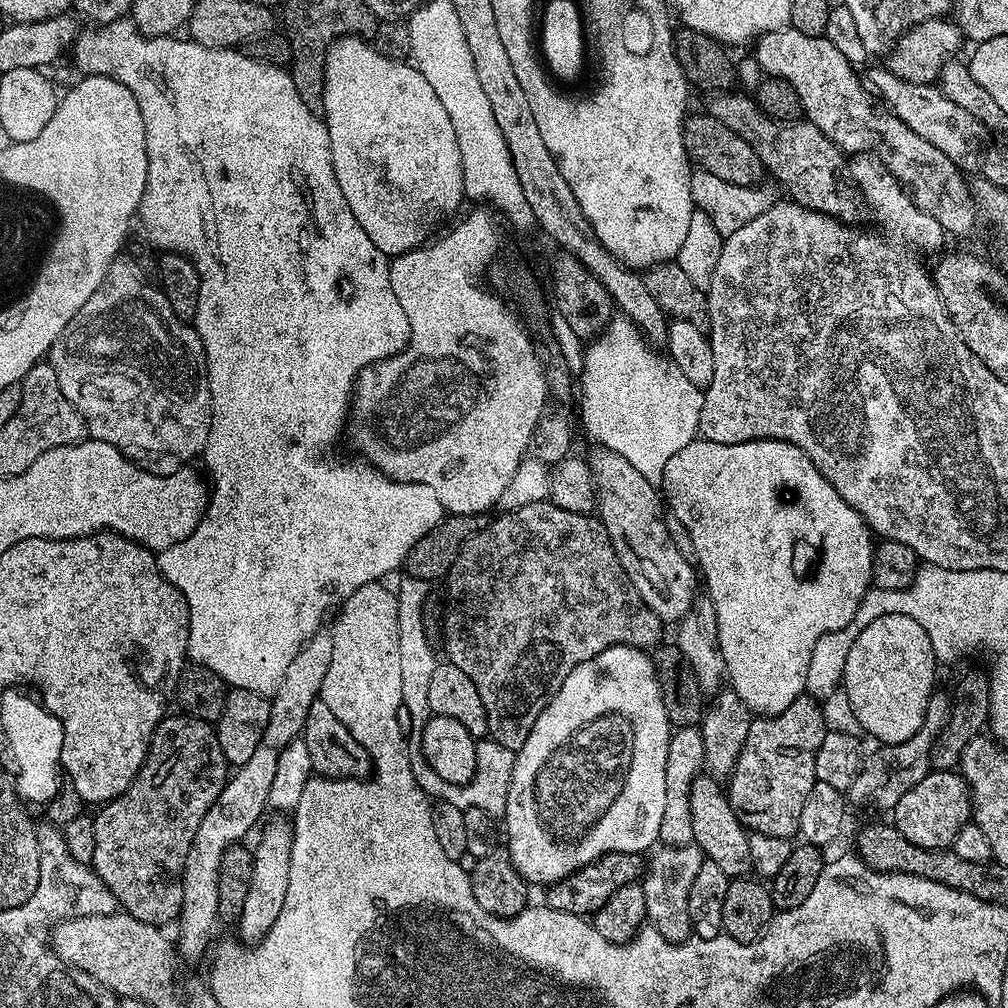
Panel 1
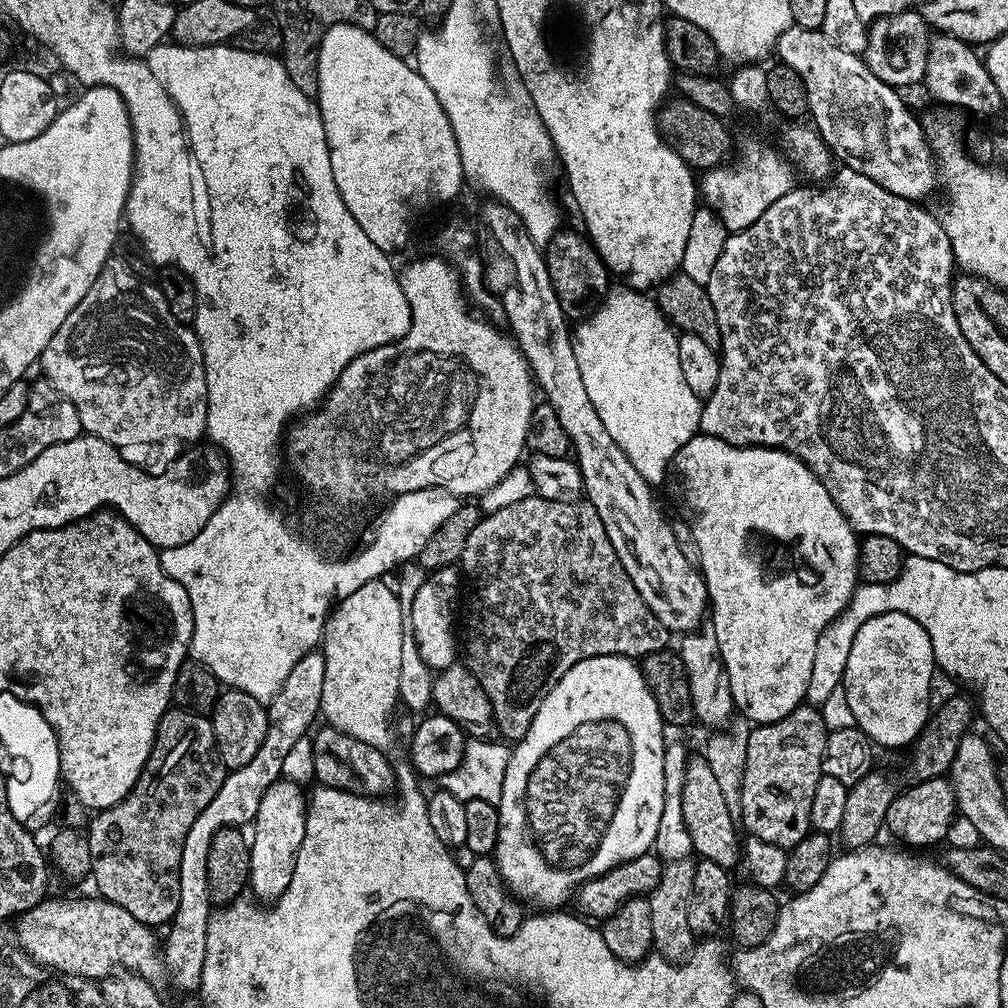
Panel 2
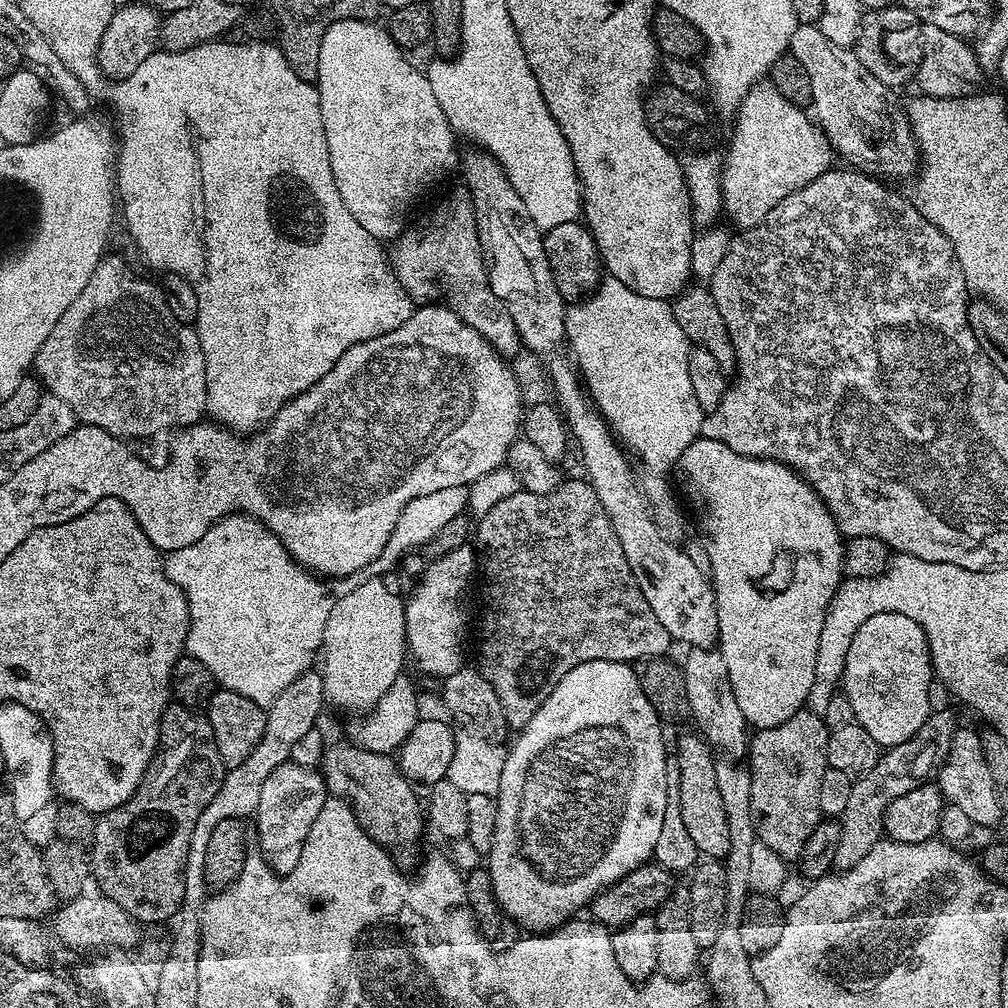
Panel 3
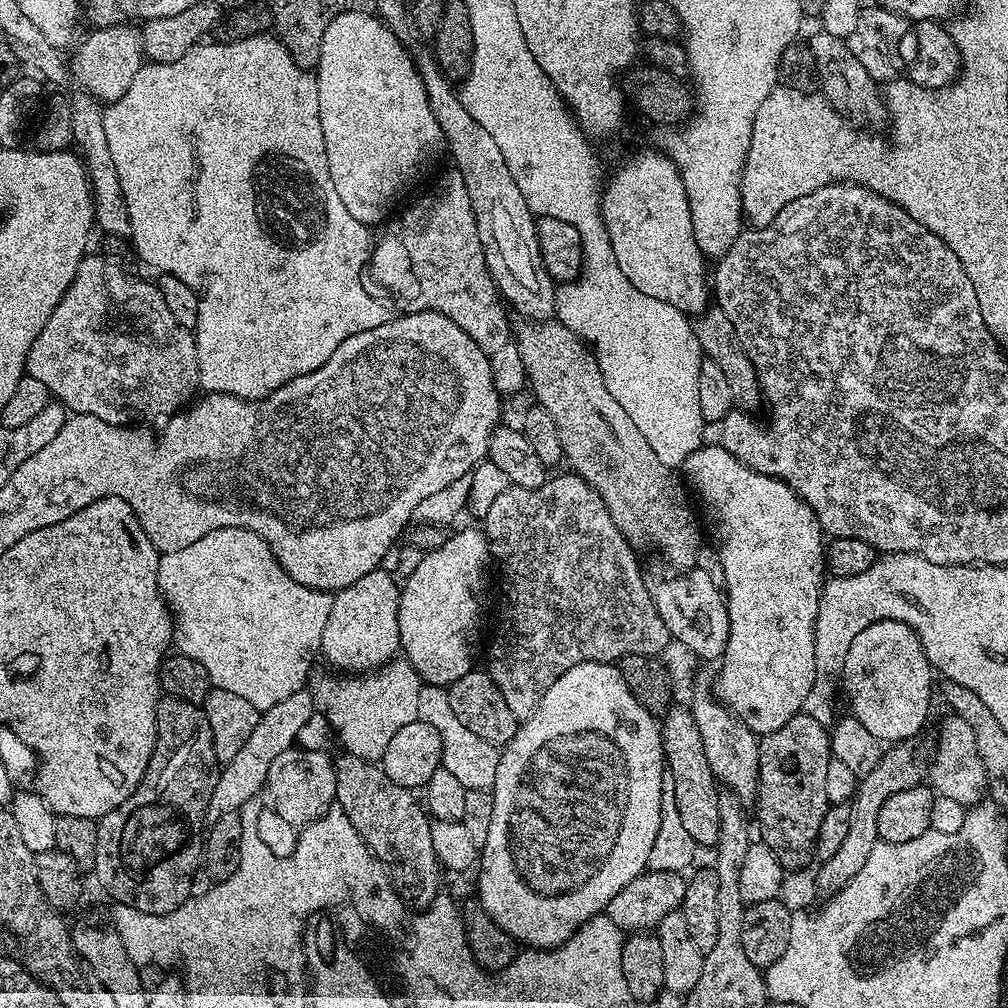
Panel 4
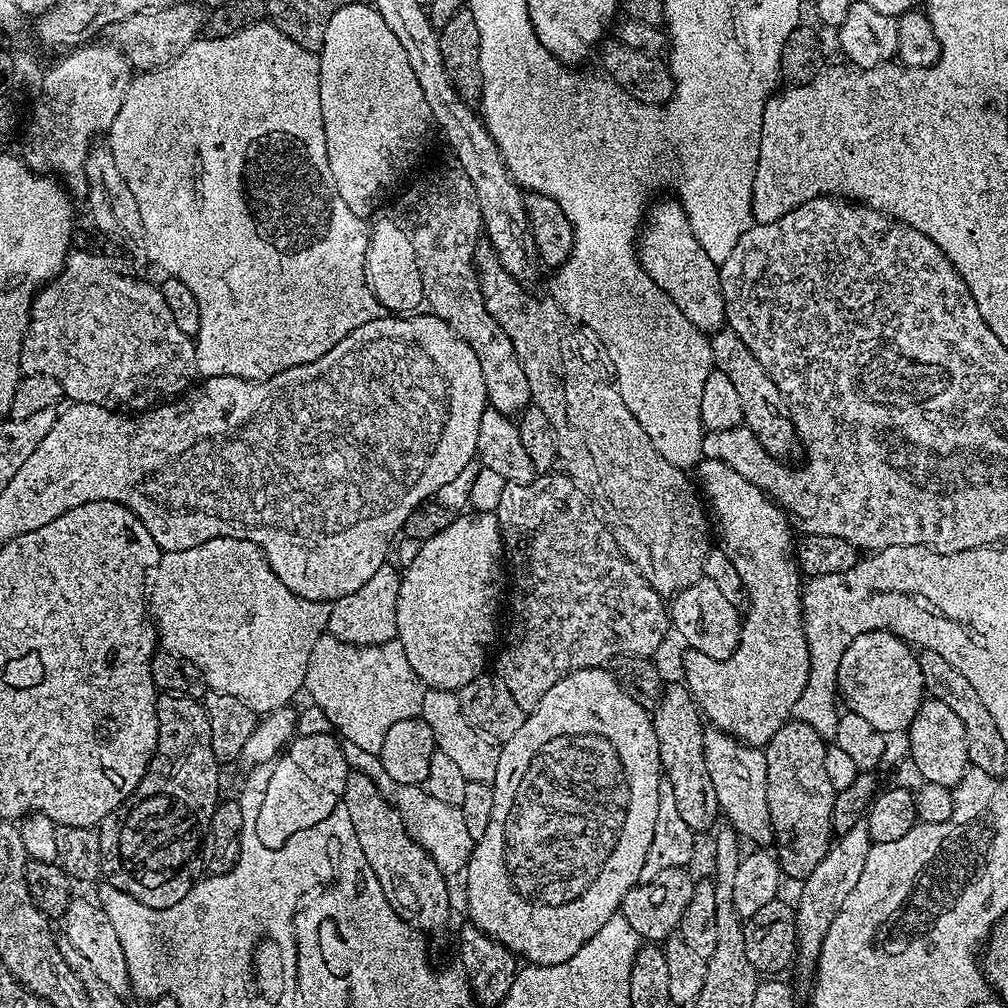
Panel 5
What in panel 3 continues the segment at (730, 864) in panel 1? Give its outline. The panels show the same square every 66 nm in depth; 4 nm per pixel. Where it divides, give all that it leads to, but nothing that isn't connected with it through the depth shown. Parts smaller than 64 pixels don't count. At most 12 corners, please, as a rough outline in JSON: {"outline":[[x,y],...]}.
{"outline":[[703,736],[676,744],[682,822],[697,853],[723,858],[730,826],[717,757]]}

